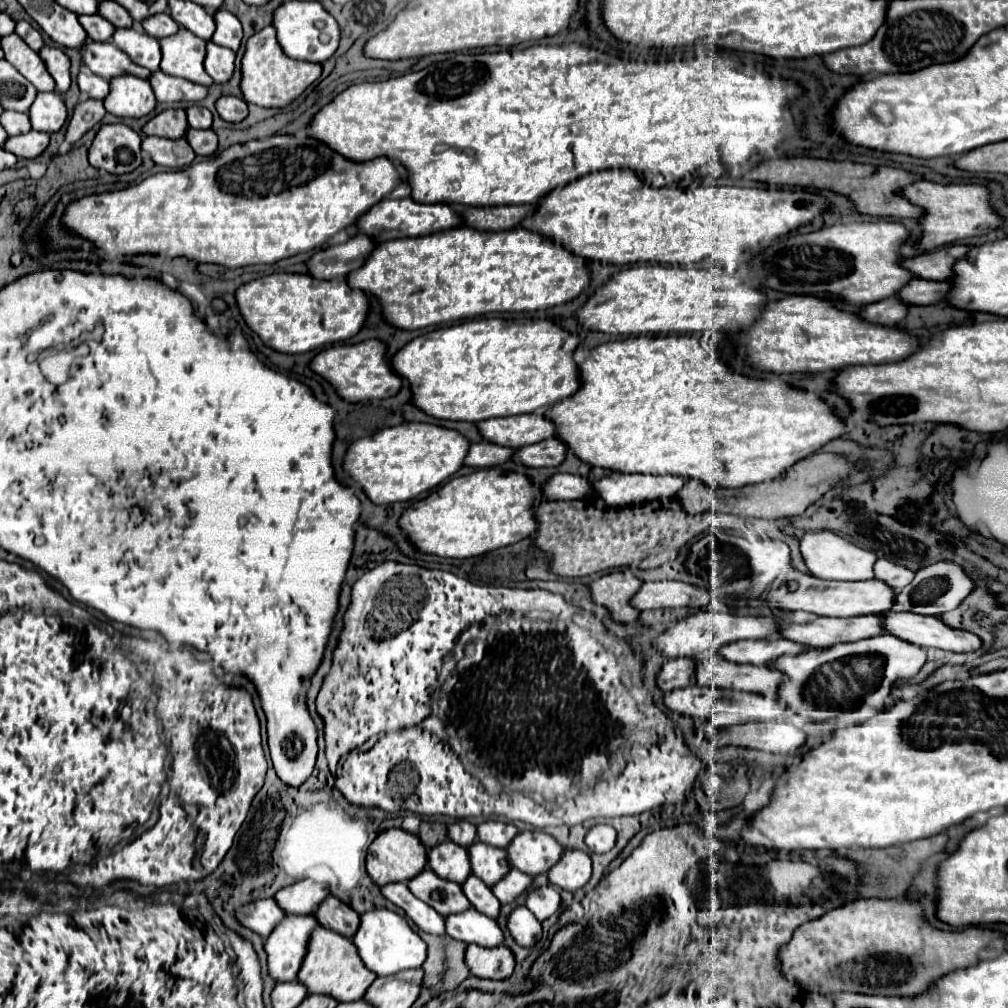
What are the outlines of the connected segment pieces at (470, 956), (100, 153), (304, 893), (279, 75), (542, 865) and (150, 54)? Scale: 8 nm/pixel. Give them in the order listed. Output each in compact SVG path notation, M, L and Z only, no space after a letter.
M469 945L465 951L465 961L471 975L481 979L509 979L515 971L513 953L501 945L499 949L483 949L479 945Z
M103 125L89 147L89 163L113 175L127 175L141 165L141 137L127 125Z
M301 879L289 887L283 887L275 901L279 903L285 913L291 915L313 915L319 903L329 895L329 889L325 885L313 883L311 879Z
M275 27L261 29L247 41L247 51L241 61L243 65L243 81L241 89L245 93L247 103L255 103L259 107L287 107L291 105L303 91L319 79L321 65L309 61L295 61L287 57L277 41Z
M521 831L507 847L511 865L531 877L547 873L561 861L565 847L541 831Z
M141 27L117 29L113 33L113 43L121 51L125 51L131 57L131 61L135 61L137 65L147 67L149 71L159 71L159 63L161 63L159 41L147 35Z

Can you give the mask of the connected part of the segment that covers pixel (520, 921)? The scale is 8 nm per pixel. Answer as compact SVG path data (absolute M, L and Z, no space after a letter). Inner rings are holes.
M517 907L507 923L513 939L521 945L521 947L533 947L537 943L537 939L543 933L541 921L537 917L533 917L531 911L527 911L527 907Z

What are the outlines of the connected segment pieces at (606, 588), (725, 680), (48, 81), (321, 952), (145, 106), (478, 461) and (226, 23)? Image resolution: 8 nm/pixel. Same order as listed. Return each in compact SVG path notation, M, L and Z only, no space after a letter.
M633 569L613 571L593 581L591 593L593 601L605 605L615 621L621 623L635 623L641 615L637 607L631 605L631 599L641 589L643 579Z
M707 657L697 667L697 683L733 689L733 691L749 691L749 693L777 693L777 689L787 679L781 671L771 667L755 667L755 665L739 665L729 663L721 657Z
M17 33L3 37L3 51L5 59L11 61L11 65L15 65L19 73L23 73L23 77L27 77L39 91L55 89L55 81L49 75L41 55L33 51L27 43L23 43L23 39L17 37Z
M317 927L315 933L311 935L311 945L309 945L307 957L303 961L303 969L299 971L297 979L303 981L303 985L307 985L309 993L331 995L339 1003L345 1003L345 1001L363 999L365 991L371 987L371 983L377 979L377 975L365 967L365 963L361 961L359 953L357 953L357 947L351 939L347 939L335 931Z
M119 77L111 81L111 91L105 97L105 109L115 117L141 119L155 111L157 99L151 83L137 77Z
M483 441L483 443L471 445L469 455L465 459L465 465L471 465L471 467L497 467L497 465L503 465L503 463L511 461L511 457L515 453L517 453L515 449Z
M219 9L219 13L215 13L215 23L217 23L217 29L215 29L211 41L215 45L227 47L237 53L241 47L241 41L243 41L243 29L239 25L239 19L231 11Z

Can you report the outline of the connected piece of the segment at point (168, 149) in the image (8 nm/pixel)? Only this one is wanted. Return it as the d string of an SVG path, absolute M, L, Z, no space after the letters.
M147 137L143 141L143 149L151 153L151 159L157 165L169 167L169 169L179 169L187 167L195 159L195 151L185 139L163 139L163 137Z

